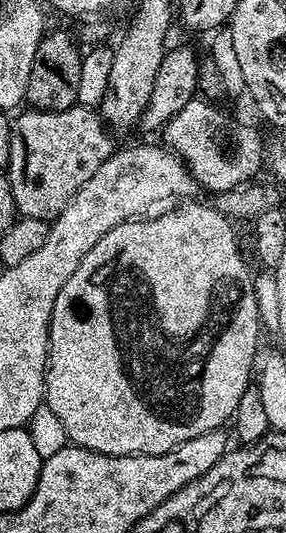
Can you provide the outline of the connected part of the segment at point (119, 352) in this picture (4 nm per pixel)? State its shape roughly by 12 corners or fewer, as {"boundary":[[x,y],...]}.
{"boundary":[[233,220],[118,225],[62,285],[75,446],[223,428],[262,334]]}

